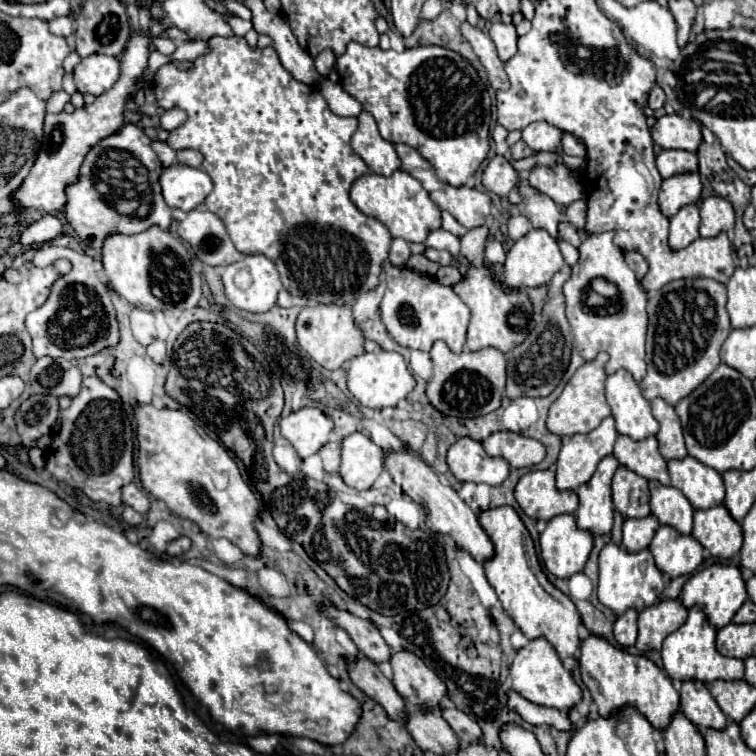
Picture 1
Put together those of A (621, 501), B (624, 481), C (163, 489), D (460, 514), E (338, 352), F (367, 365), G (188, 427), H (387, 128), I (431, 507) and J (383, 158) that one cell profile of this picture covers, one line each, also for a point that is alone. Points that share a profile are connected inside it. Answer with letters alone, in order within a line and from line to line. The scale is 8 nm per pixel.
A B
C G
D I
E
F
H
J

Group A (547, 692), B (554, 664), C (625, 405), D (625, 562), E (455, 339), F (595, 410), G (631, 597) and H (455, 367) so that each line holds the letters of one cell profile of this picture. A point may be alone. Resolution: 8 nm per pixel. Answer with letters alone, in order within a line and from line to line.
A B
C
D G
E
F
H

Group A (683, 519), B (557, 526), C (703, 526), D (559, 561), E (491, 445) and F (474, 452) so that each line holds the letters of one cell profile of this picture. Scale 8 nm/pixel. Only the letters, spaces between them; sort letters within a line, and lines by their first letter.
A
B D
C
E
F

